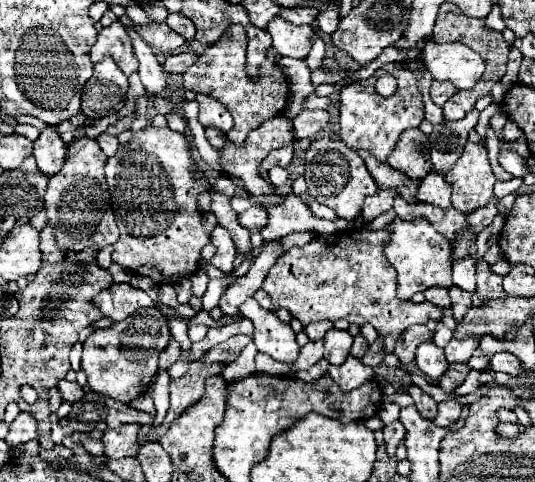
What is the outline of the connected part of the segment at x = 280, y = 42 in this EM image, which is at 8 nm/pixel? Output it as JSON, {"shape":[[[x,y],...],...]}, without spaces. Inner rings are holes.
{"shape":[[[275,17],[267,31],[273,37],[273,47],[283,57],[305,59],[315,41],[315,33],[311,25],[293,25],[281,17]]]}

